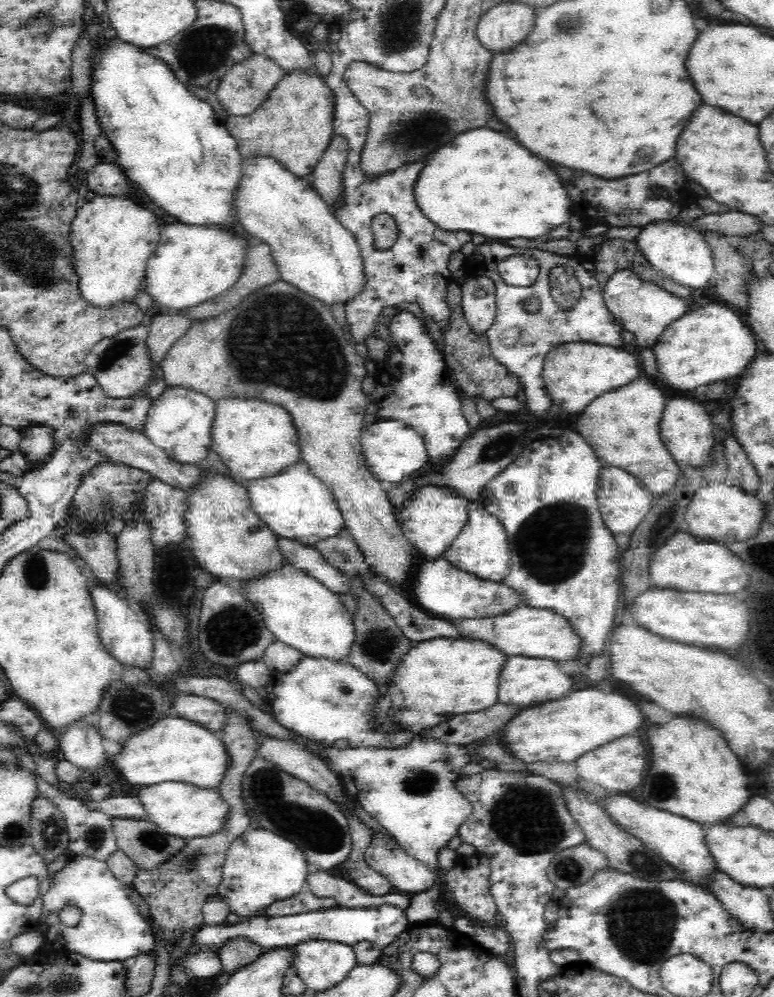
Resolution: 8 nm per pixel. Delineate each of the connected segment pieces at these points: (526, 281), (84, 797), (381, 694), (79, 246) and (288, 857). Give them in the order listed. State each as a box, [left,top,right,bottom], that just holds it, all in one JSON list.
[[498,254,539,288],[72,794,146,819],[366,638,506,738],[72,192,162,305],[220,828,308,916]]

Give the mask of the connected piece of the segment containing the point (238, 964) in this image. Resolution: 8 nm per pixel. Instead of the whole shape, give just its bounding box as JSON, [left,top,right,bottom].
[219,936,264,977]

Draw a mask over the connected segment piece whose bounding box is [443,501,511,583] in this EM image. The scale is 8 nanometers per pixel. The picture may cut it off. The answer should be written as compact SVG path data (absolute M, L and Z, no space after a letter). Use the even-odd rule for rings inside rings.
M470 501L468 510L470 511L468 511L466 526L463 526L464 530L456 540L452 541L443 556L458 568L475 574L479 579L502 583L510 572L511 563L507 534L502 521L488 512L488 509L478 510L476 502Z

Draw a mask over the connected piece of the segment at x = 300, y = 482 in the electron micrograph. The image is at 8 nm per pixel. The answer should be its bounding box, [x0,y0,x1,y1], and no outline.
[246,457,345,547]

